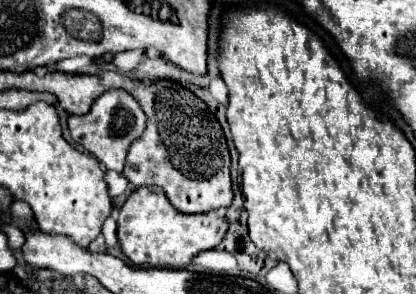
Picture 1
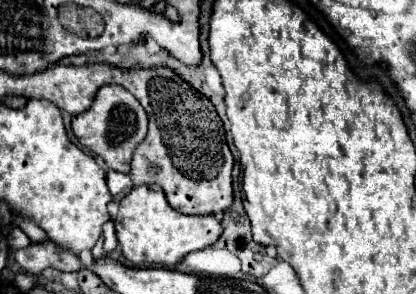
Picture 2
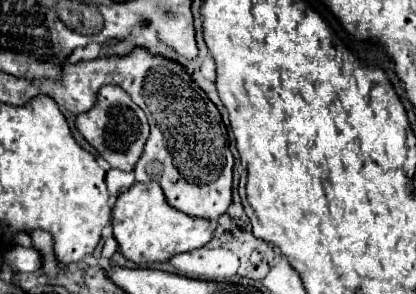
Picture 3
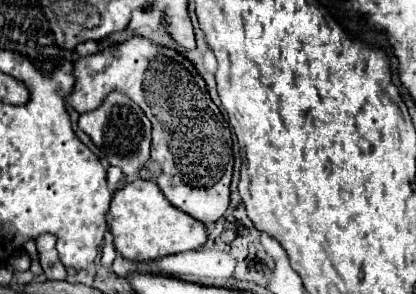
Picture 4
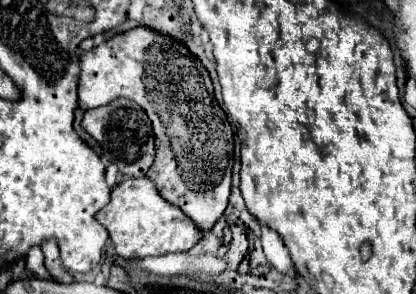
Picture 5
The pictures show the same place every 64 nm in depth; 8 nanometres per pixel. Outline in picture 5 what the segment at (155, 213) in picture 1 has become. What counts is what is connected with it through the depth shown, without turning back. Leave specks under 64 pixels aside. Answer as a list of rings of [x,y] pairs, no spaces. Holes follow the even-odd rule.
[[[124,178],[112,188],[110,204],[104,206],[96,218],[108,230],[116,254],[126,260],[186,252],[202,240],[200,228],[180,208],[168,204],[150,178]]]

